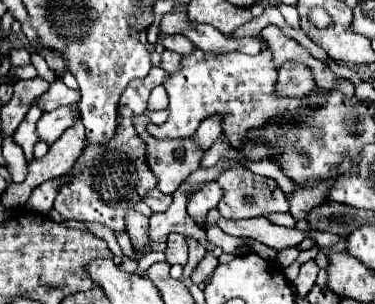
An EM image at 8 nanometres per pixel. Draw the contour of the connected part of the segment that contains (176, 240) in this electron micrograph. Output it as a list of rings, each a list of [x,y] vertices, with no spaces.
[[[170,234],[168,236],[168,248],[166,248],[166,260],[170,264],[186,264],[188,260],[188,242],[182,234]]]

